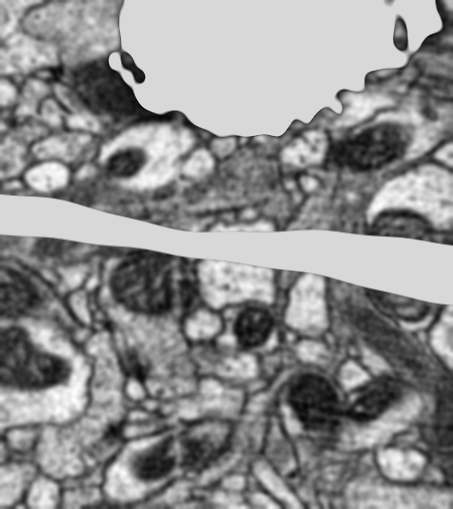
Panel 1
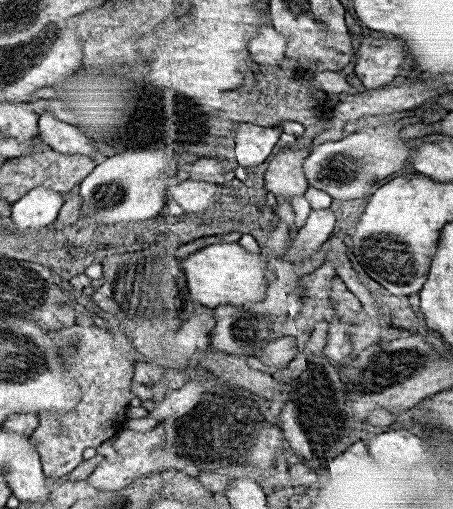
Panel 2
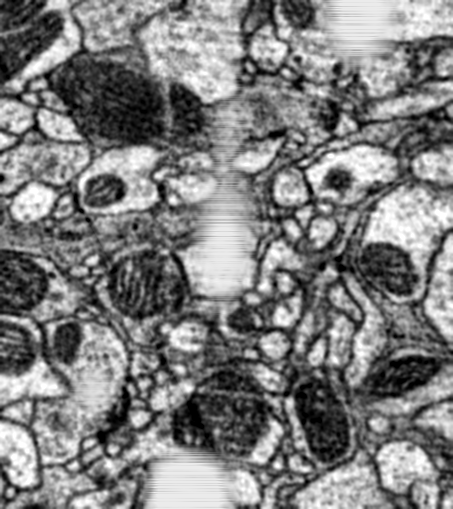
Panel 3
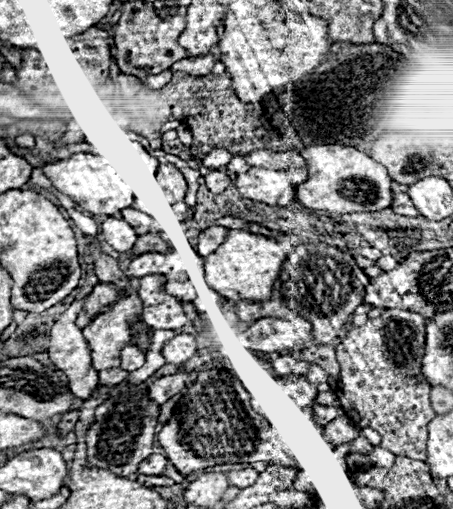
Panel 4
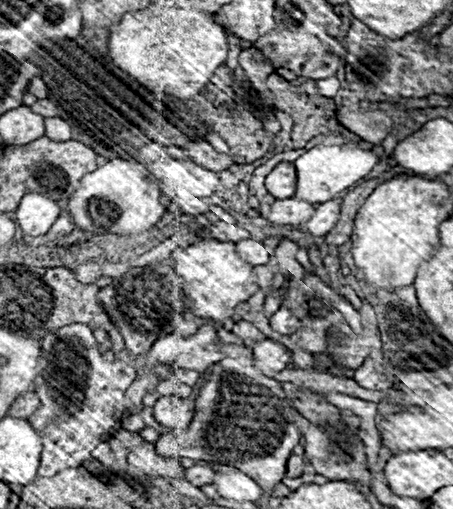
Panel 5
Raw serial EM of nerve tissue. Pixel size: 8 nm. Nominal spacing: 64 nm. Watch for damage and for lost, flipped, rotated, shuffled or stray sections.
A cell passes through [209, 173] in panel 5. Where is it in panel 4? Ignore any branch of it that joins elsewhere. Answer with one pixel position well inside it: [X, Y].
[265, 185]

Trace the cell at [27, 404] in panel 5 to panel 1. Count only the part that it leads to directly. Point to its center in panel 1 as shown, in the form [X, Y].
[20, 440]

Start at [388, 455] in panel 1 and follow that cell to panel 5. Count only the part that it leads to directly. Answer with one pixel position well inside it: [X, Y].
[416, 475]

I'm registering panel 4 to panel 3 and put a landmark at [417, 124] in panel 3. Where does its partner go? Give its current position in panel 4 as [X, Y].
[22, 132]

